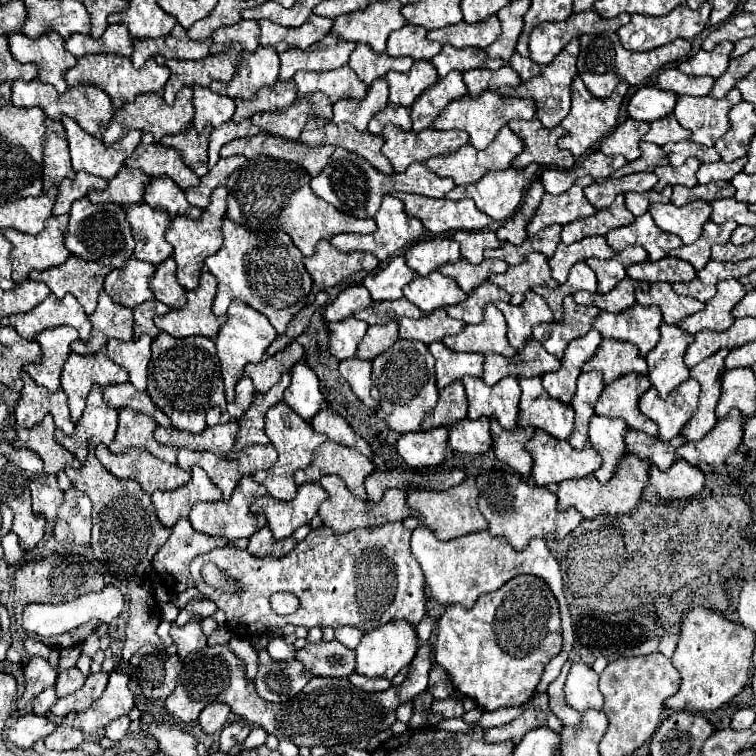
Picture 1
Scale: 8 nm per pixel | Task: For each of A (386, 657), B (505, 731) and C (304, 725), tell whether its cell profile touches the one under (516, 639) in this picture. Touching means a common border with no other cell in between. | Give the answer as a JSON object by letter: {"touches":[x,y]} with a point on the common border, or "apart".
{"A":{"touches":[434,628]},"B":{"touches":[530,699]},"C":{"touches":[433,649]}}

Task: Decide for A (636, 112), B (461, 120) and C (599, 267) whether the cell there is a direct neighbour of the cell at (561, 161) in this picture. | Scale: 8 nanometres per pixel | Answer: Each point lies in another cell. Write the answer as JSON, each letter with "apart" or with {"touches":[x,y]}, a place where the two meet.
{"A":"apart","B":{"touches":[519,118]},"C":"apart"}

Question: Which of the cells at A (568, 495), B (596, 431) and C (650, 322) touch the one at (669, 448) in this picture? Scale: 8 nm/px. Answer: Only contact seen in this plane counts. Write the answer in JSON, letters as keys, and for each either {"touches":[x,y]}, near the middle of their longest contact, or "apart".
{"A":{"touches":[638,456]},"B":{"touches":[624,440]},"C":"apart"}

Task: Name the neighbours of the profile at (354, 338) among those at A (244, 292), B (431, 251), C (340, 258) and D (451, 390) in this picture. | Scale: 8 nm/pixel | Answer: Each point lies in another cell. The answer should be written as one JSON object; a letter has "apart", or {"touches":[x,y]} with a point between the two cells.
{"A":"apart","B":"apart","C":"apart","D":"apart"}

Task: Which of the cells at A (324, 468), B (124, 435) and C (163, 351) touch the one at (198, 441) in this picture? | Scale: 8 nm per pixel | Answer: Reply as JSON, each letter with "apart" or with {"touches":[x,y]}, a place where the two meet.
{"A":"apart","B":{"touches":[162,442]},"C":{"touches":[189,430]}}

